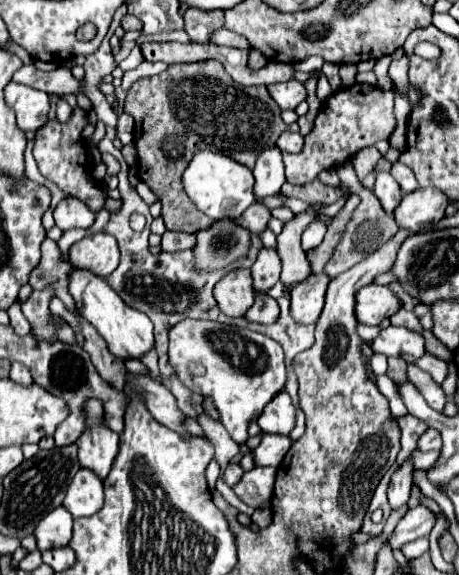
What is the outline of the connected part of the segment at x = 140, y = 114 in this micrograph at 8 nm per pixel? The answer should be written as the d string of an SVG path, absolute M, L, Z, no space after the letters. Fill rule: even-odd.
M217 60L173 64L157 76L133 82L127 90L125 112L135 118L133 144L137 148L141 182L161 196L161 216L167 230L187 234L207 230L213 222L197 210L181 184L181 176L195 152L215 150L253 168L257 156L265 148L275 146L279 134L289 128L281 120L281 110L265 86L241 86L233 82Z

